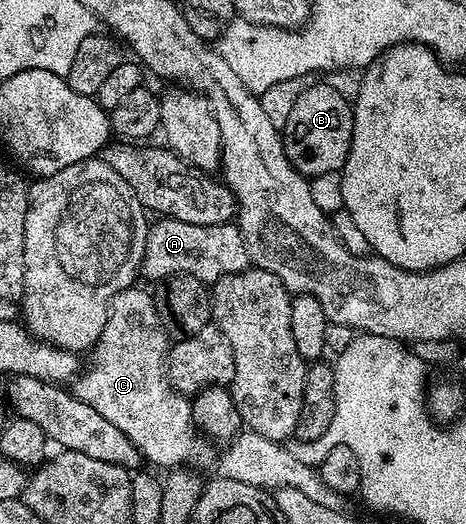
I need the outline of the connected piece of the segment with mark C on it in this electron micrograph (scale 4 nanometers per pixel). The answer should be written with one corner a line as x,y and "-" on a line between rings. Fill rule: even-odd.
132,286
121,290
113,299
107,311
107,321
101,330
99,340
96,341
93,348
90,349
91,365
84,367
79,375
73,381
73,391
77,398
81,398
81,402
89,402
89,406
93,406
93,410
97,410
97,414
101,414
109,422
113,422
113,426
117,426
117,430
121,430
125,434
125,438
129,438
129,442
133,442
133,446
137,446
140,457
144,461
147,460
156,469
163,468
162,470
174,470
180,466
199,466
203,459
207,456
208,441
197,431
193,418
191,417
191,400
182,392
178,392
175,387
167,380
167,353
169,351
169,333
165,326
162,324
162,319
159,317
158,306
156,304
156,297
146,292
145,289
139,288
140,286

